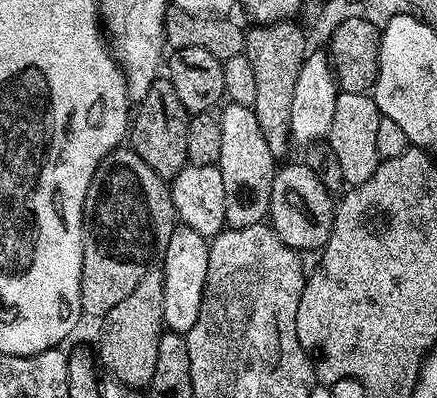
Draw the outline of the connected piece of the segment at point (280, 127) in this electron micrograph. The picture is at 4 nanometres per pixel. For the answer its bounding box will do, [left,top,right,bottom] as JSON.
[245,20,307,159]

